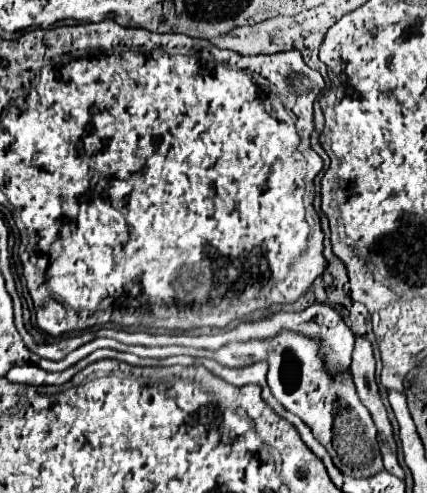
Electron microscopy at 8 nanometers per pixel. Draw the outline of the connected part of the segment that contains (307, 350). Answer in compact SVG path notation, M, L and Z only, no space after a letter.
M281 331L275 337L265 339L265 341L259 341L259 339L231 341L217 351L183 347L183 345L137 347L137 345L123 345L115 339L93 339L87 345L81 345L79 349L71 351L63 359L63 369L71 367L79 359L83 359L89 353L93 353L95 349L103 349L103 347L135 353L139 357L155 357L155 359L163 359L163 357L171 357L171 355L211 357L211 359L219 361L221 365L227 365L227 367L243 367L243 365L251 365L251 361L267 359L267 363L269 363L267 381L269 381L269 387L271 387L275 399L279 403L283 403L283 407L287 411L295 413L297 417L301 417L311 427L313 435L331 453L331 457L333 457L333 461L341 473L347 473L353 477L369 477L369 475L375 475L383 469L383 461L381 461L381 453L379 453L379 445L377 445L377 429L375 429L371 415L367 413L365 405L357 397L353 377L343 373L343 371L337 371L333 375L327 369L323 357L319 357L321 341L317 337L309 337L309 335L295 333L295 331Z

